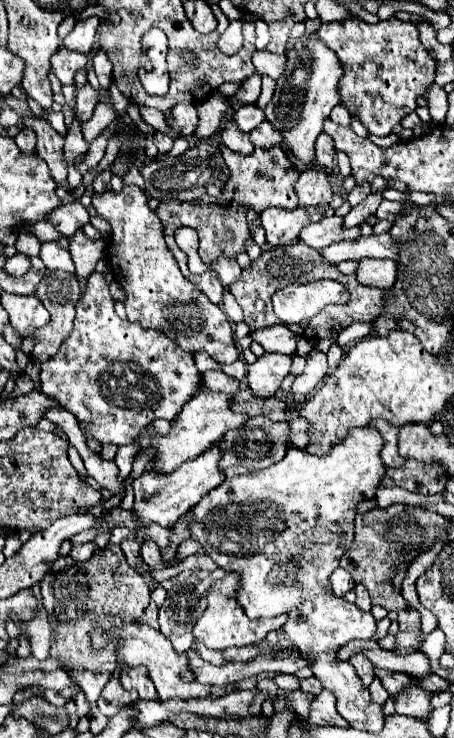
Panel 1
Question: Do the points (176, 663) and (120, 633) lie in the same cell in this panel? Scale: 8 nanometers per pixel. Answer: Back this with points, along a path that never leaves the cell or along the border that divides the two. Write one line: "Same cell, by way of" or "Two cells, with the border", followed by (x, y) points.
Same cell, by way of (147, 637)

